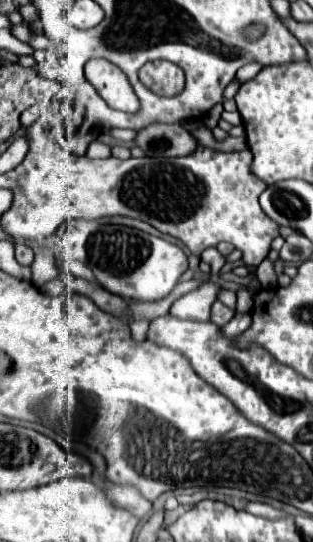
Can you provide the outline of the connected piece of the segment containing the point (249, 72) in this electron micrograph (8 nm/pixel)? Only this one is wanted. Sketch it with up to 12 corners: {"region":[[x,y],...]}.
{"region":[[257,63],[245,65],[237,71],[235,79],[245,83],[255,77],[261,67]]}

